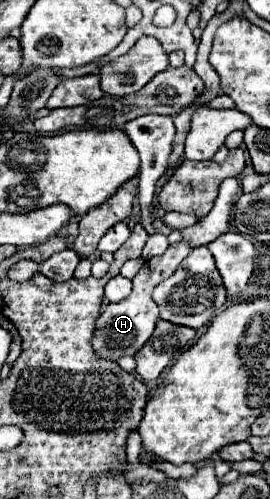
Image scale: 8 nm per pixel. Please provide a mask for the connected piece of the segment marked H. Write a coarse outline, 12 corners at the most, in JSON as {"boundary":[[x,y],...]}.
{"boundary":[[188,240],[146,260],[132,294],[108,304],[92,348],[116,362],[150,340],[160,308],[154,288],[192,252]]}

